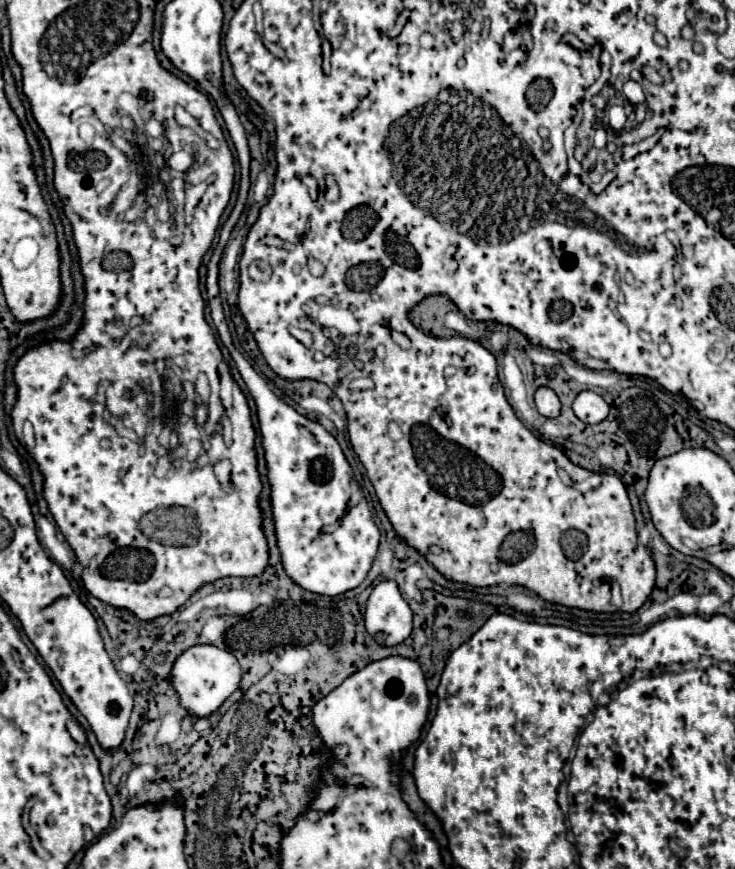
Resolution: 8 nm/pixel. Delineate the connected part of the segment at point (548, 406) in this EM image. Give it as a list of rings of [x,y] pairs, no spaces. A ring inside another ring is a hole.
[[[539,388],[535,392],[535,406],[545,418],[557,418],[561,412],[561,402],[551,388]]]

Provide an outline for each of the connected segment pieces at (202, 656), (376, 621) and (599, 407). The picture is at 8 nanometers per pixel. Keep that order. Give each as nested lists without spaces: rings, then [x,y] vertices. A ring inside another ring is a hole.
[[[211,644],[187,648],[173,664],[171,686],[179,696],[181,706],[197,718],[211,716],[237,688],[241,680],[241,668],[231,652],[215,648]]]
[[[381,582],[373,588],[367,600],[365,628],[379,646],[397,646],[411,636],[411,608],[395,582]]]
[[[581,392],[573,402],[575,416],[585,424],[599,424],[609,414],[609,404],[597,392]]]

